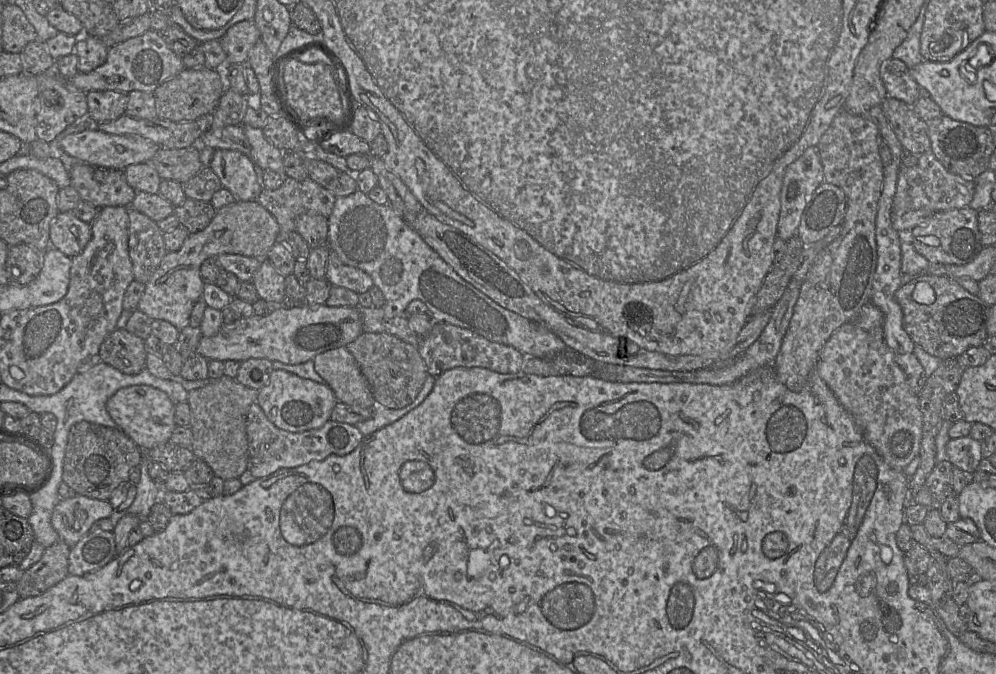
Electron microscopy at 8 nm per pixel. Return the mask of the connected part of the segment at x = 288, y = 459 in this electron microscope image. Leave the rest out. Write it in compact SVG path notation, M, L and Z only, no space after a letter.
M253 403L249 408L246 435L248 441L247 471L256 479L282 468L293 468L311 461L322 461L330 455L347 455L358 446L364 437L355 426L331 420L320 428L304 432L282 430L269 421L257 403Z

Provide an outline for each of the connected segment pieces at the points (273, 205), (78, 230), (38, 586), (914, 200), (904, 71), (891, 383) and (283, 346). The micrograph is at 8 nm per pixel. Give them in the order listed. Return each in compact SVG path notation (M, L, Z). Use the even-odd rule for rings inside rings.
M285 177L283 184L278 189L269 190L264 188L256 201L274 216L280 228L278 242L286 244L288 235L295 231L297 217L307 212L315 212L328 218L332 213L336 198L330 191L310 178L298 181Z
M59 212L50 226L50 246L71 258L85 249L91 237L91 225L72 212Z
M61 539L46 548L41 559L16 583L20 598L40 595L63 580L69 574L69 555L70 547Z
M932 152L924 153L919 157L915 166L906 167L900 164L897 190L893 200L893 217L919 209L937 212L968 207L974 192L974 179L967 179L949 172Z
M891 58L881 66L882 82L888 97L913 106L921 97L921 88L910 74L910 69L900 59Z
M852 323L840 326L823 347L816 371L892 469L903 472L920 455L923 415L919 396L910 388L883 333L871 334Z
M305 304L289 308L280 305L266 316L239 318L231 324L223 324L213 337L202 336L196 354L222 362L263 358L295 365L305 363L325 351L345 347L363 332L362 318L356 307Z

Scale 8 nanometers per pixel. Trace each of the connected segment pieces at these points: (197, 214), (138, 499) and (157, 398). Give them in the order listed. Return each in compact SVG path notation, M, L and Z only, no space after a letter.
M187 198L183 204L174 207L174 215L189 234L204 230L212 221L216 209L210 202Z
M147 451L139 464L140 480L136 484L136 496L131 506L125 511L126 514L132 514L141 520L147 520L152 506L160 500L161 491L149 476L148 464L150 460Z
M152 386L121 388L108 399L106 408L114 422L140 449L152 449L168 442L176 427L175 403L165 392Z

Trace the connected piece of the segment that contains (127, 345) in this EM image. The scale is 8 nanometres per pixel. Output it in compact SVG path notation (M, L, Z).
M116 328L102 342L98 357L124 374L135 375L146 369L144 340L126 328Z

